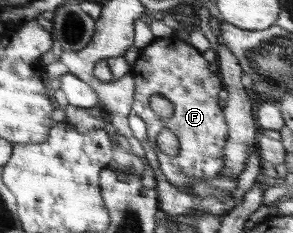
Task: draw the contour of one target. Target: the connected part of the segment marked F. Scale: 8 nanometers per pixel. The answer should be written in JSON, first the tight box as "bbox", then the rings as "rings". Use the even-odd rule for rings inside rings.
{"bbox":[128,34,229,189],"rings":[[[172,34],[169,38],[155,38],[142,48],[141,56],[128,70],[135,80],[132,110],[146,121],[148,140],[155,151],[160,169],[166,179],[176,187],[183,189],[184,175],[187,173],[197,180],[215,178],[224,168],[223,155],[226,140],[229,138],[229,125],[226,123],[224,110],[217,104],[217,96],[223,90],[221,80],[209,70],[207,60],[187,41]],[[156,94],[173,103],[173,114],[162,117],[153,112],[150,98]],[[163,129],[171,131],[179,140],[179,154],[167,156],[155,146],[155,137]]]}

